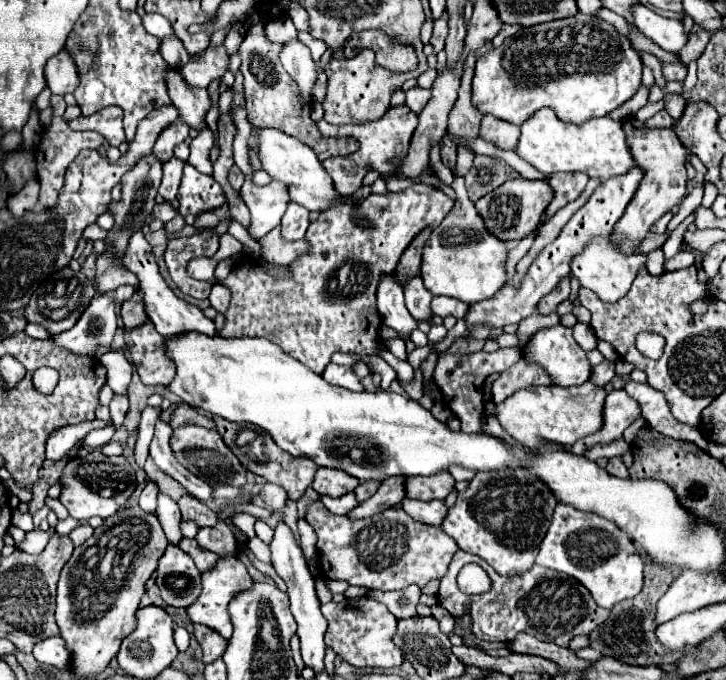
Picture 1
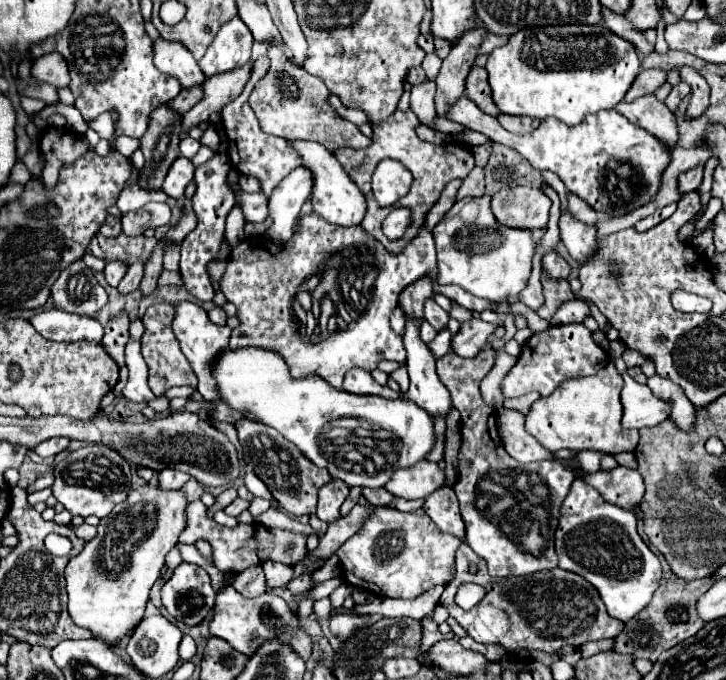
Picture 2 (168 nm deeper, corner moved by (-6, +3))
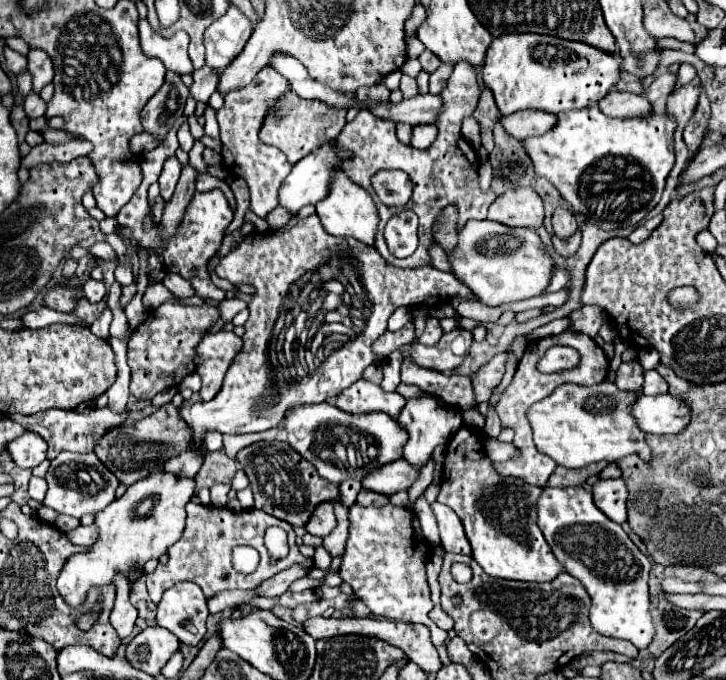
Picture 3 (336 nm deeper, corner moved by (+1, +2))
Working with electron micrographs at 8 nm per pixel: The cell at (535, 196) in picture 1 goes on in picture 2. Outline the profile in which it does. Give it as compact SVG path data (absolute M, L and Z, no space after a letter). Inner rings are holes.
M533 187L503 189L493 195L491 211L501 225L519 229L545 229L549 221L551 199Z

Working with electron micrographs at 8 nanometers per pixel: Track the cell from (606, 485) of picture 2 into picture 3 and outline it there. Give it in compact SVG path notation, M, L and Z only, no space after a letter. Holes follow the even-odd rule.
M608 478L608 480L598 480L592 486L594 494L594 504L614 522L622 524L628 518L626 502L628 502L628 490L626 482L622 478Z

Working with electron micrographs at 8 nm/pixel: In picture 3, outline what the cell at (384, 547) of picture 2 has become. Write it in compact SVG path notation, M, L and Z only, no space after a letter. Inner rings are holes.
M354 504L348 508L348 520L350 520L350 532L346 540L346 552L342 556L342 564L338 570L342 580L354 586L376 590L388 590L398 586L398 592L356 592L356 596L376 616L392 618L398 622L420 622L428 626L432 632L432 642L436 644L442 662L448 664L448 656L442 644L446 632L440 630L436 624L432 624L428 618L428 612L434 608L426 576L430 546L426 538L420 534L418 516L408 508L398 508L392 504L386 504L382 508L364 508Z

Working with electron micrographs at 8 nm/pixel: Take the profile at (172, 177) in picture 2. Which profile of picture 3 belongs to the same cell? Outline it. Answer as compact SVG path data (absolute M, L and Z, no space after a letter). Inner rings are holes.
M176 156L168 158L164 162L164 168L162 168L162 174L158 178L158 184L160 184L160 196L168 202L174 194L174 188L176 188L176 182L180 178L180 170L182 170L182 164L178 162Z

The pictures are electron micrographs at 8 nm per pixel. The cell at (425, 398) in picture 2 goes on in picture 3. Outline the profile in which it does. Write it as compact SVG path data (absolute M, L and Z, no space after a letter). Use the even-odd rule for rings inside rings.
M422 392L416 398L408 398L398 420L400 420L400 424L406 426L406 430L410 434L410 438L404 446L404 458L416 468L422 468L422 464L426 464L426 460L432 456L432 450L440 444L446 444L462 426L462 414L456 408L448 406L446 402L440 402L440 398L436 398L434 394L428 394L428 392Z

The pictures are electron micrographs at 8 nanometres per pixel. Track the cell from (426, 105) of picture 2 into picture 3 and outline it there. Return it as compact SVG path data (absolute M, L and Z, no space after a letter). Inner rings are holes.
M402 74L402 80L400 80L400 90L402 90L402 94L404 94L404 98L406 98L406 100L408 100L408 98L418 96L418 84L416 84L416 78Z

